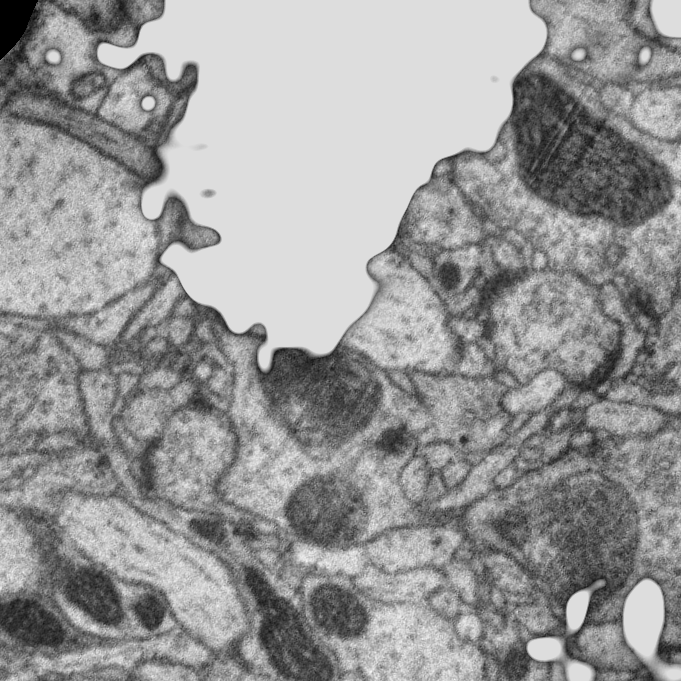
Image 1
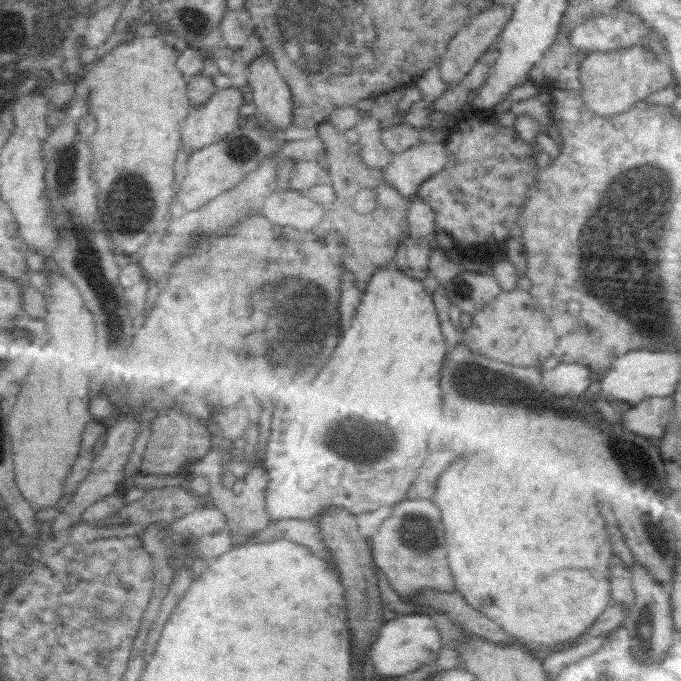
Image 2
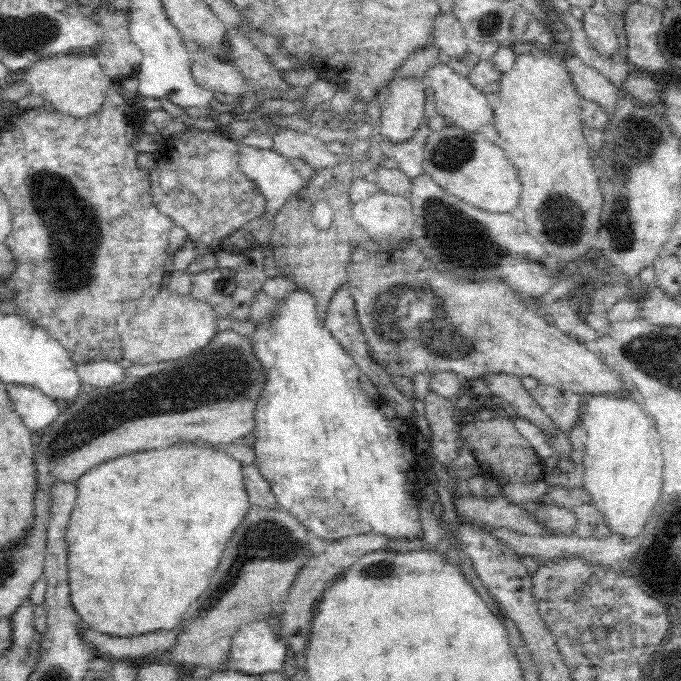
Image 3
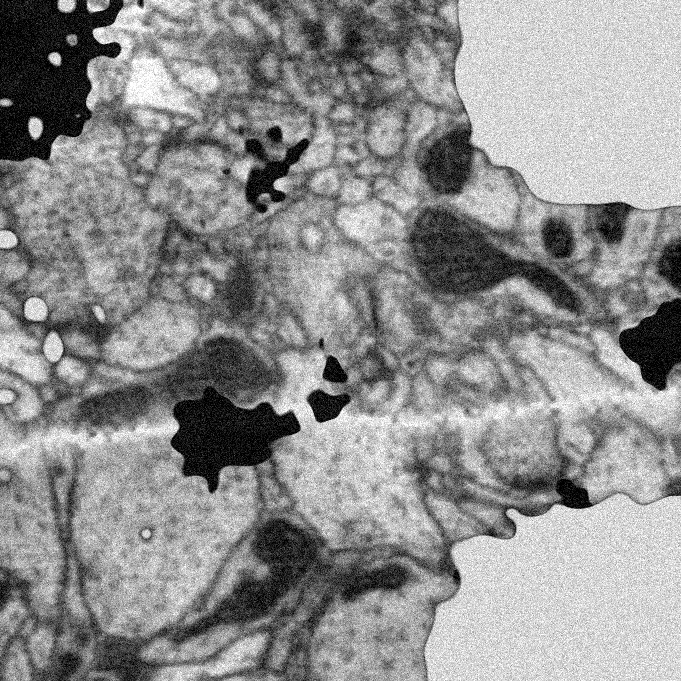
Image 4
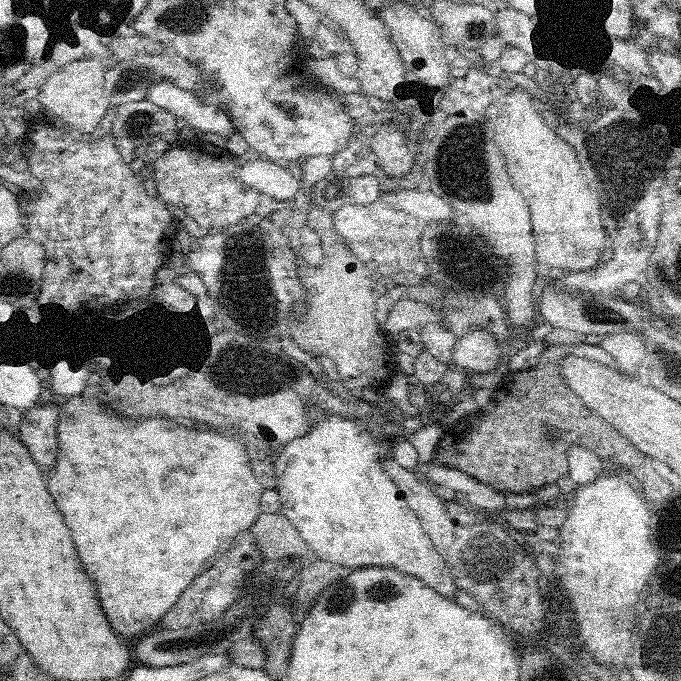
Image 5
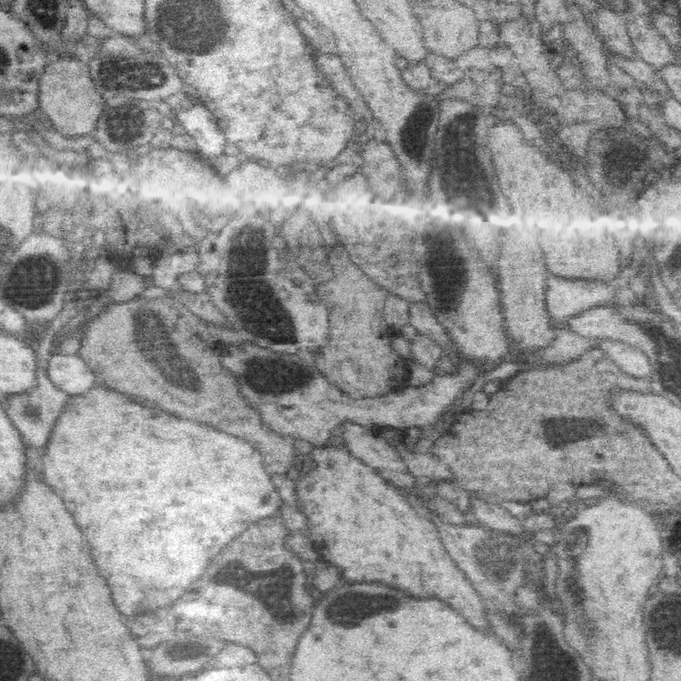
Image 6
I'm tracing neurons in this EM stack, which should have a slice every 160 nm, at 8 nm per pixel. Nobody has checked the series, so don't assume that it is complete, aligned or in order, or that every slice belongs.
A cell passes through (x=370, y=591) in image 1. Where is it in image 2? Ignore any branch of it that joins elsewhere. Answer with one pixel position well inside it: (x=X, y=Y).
(x=212, y=122)

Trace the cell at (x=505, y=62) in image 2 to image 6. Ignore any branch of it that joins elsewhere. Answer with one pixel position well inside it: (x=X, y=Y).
(x=211, y=141)

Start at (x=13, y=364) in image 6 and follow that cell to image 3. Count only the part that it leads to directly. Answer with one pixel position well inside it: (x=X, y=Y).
(x=37, y=410)

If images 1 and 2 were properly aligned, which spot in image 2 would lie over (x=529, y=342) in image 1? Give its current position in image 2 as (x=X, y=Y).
(x=457, y=190)

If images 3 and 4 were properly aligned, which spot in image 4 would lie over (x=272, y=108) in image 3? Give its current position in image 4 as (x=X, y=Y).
(x=264, y=109)

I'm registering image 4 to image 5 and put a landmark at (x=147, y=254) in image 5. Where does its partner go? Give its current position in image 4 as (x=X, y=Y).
(x=139, y=255)

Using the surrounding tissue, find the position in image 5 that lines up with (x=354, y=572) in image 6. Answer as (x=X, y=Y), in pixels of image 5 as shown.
(x=345, y=571)

